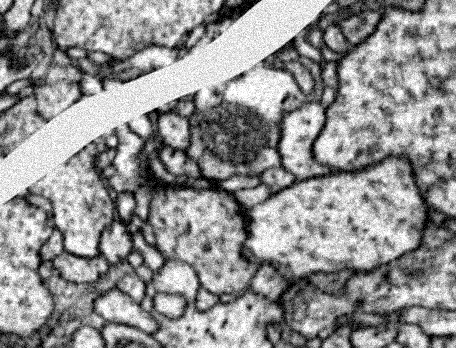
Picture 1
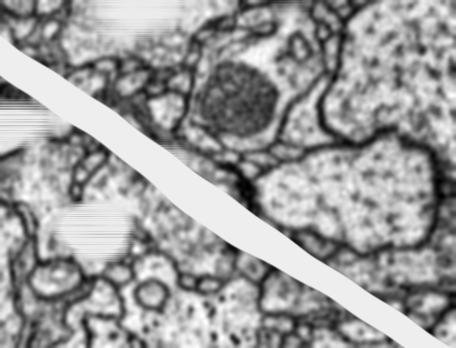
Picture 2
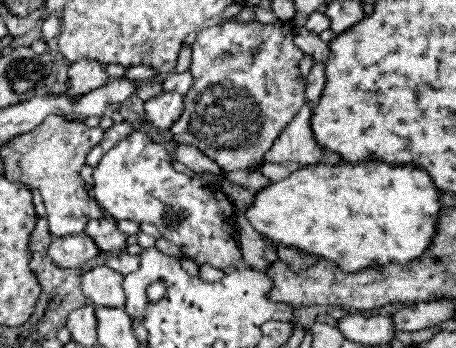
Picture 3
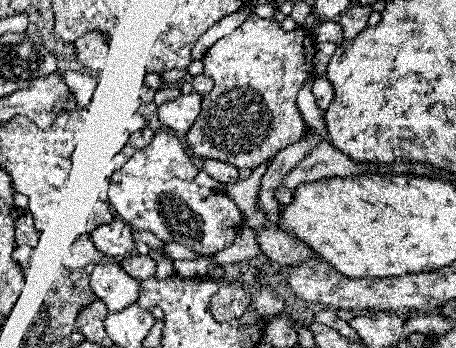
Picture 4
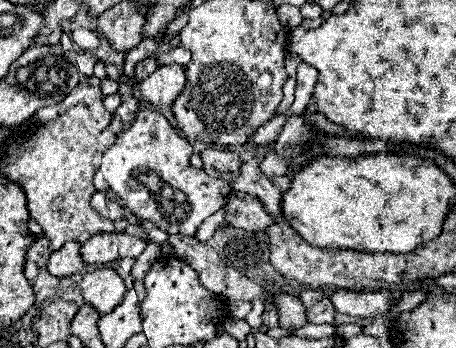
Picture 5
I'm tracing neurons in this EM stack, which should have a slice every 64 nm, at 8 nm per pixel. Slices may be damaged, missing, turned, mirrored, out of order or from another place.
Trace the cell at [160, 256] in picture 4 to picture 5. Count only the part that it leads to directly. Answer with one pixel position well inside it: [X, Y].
[116, 328]

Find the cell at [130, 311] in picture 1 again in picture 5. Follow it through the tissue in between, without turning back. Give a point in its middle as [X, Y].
[103, 289]

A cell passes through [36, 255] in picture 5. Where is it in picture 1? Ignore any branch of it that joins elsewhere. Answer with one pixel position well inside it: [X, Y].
[54, 246]

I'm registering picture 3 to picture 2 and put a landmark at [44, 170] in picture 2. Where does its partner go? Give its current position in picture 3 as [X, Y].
[57, 149]

